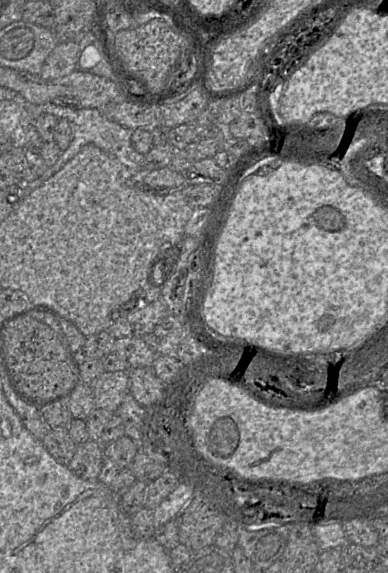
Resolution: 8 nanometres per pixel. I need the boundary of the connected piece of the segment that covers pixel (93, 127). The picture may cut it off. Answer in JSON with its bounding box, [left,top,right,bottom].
[25,103,145,186]

